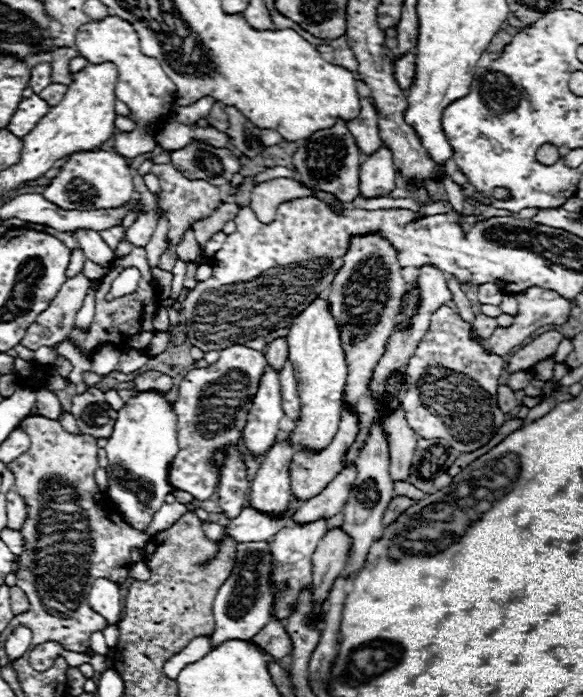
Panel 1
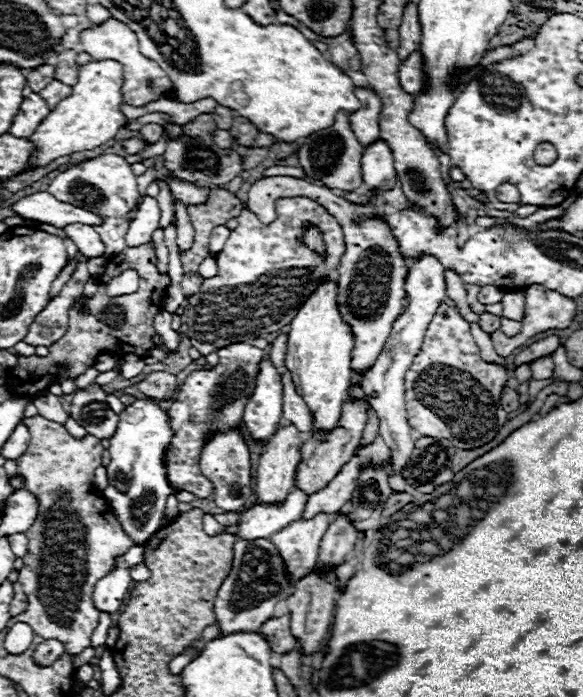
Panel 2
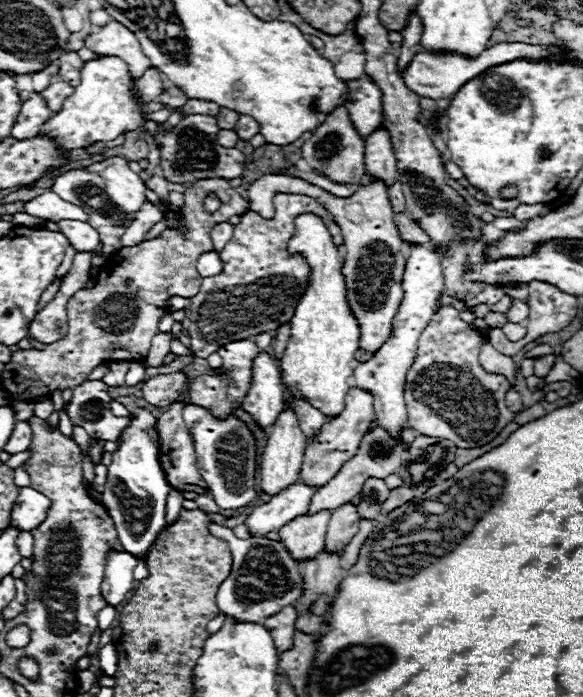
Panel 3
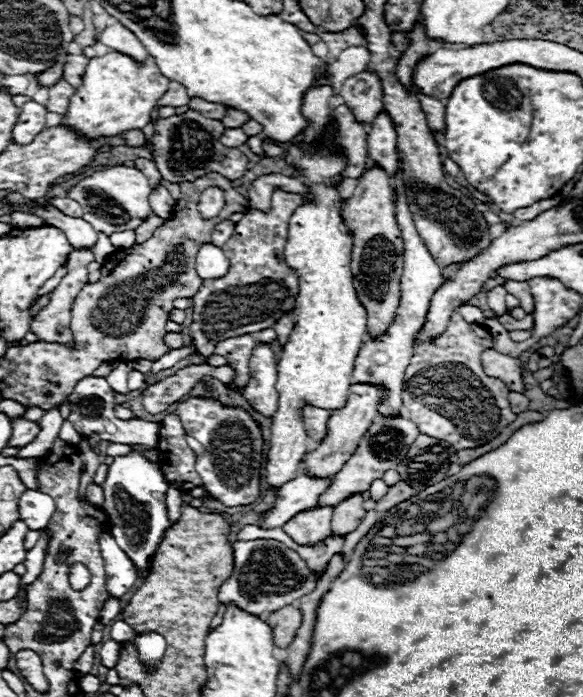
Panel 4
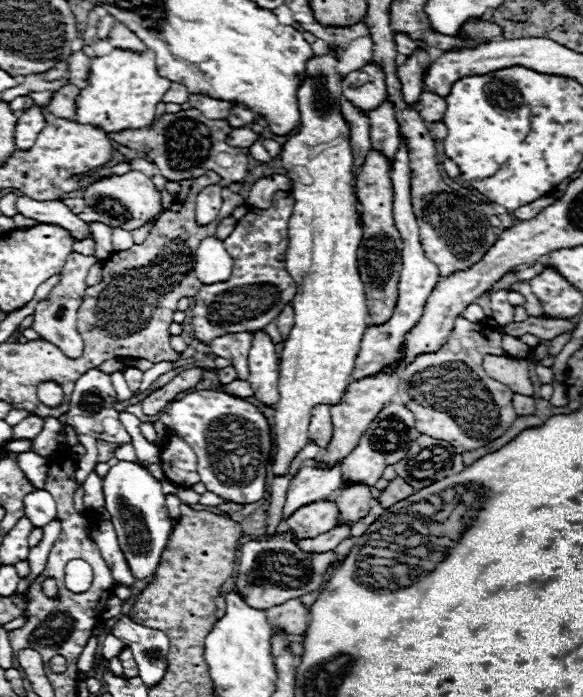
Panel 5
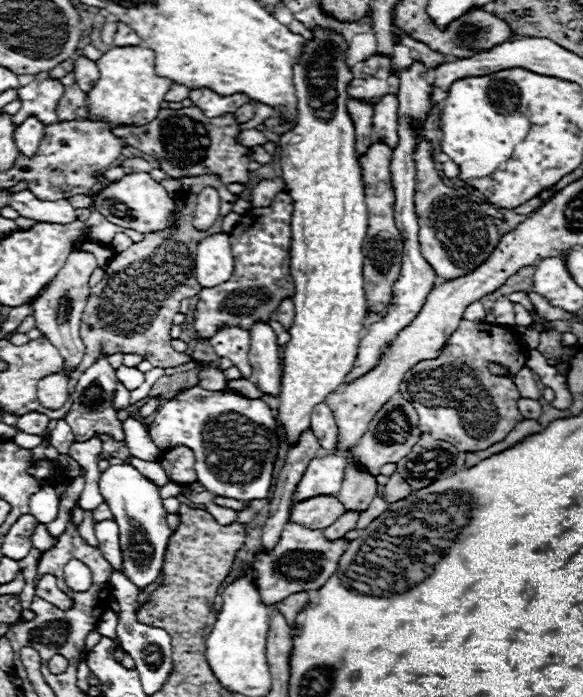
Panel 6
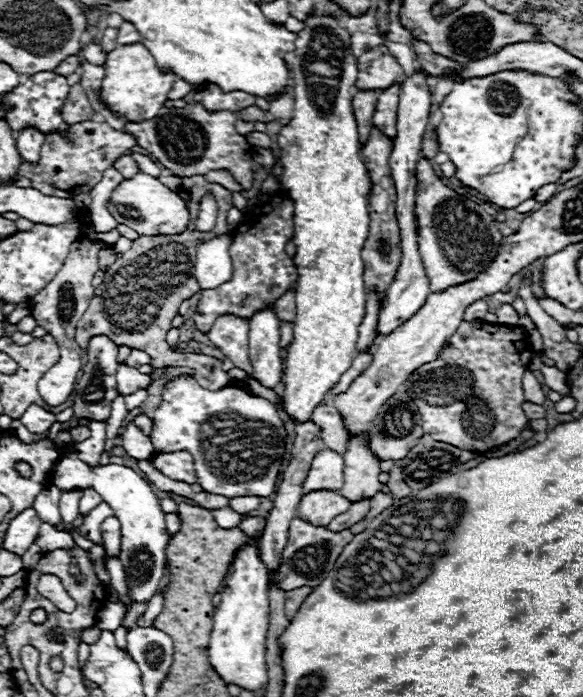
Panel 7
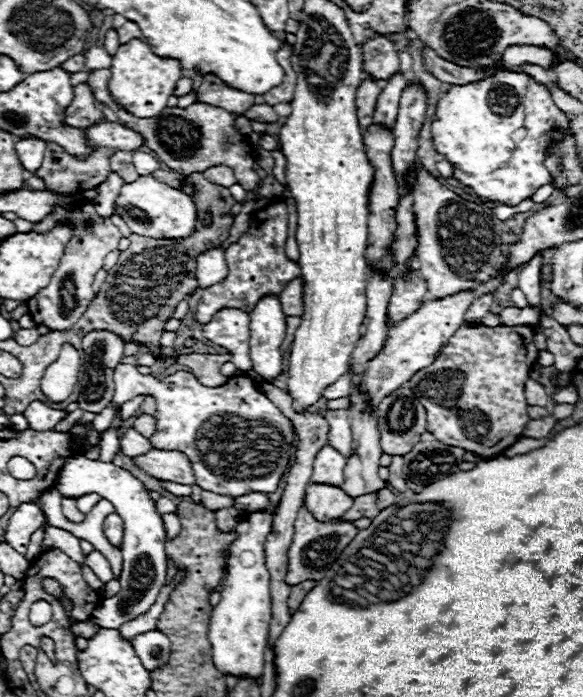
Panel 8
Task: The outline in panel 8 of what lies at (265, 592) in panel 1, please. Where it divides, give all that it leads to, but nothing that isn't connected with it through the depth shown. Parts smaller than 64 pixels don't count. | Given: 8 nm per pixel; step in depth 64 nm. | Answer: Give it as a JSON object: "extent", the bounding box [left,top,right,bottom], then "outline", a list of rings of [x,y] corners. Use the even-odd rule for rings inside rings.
{"extent":[286,508,358,586],"outline":[[[308,508],[298,510],[298,518],[294,522],[294,540],[288,550],[288,574],[286,582],[290,586],[296,586],[304,580],[322,580],[324,574],[328,572],[328,566],[342,554],[342,550],[352,542],[352,538],[358,534],[358,528],[354,522],[338,522],[338,520],[328,520],[328,522],[318,522]]]}

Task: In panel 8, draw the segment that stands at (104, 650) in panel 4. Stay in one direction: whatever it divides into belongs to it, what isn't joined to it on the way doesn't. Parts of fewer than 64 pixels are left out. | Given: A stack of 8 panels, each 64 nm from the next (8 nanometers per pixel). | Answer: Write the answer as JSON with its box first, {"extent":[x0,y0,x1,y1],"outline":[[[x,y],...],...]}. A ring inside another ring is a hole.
{"extent":[54,454,168,628],"outline":[[[78,454],[78,456],[68,458],[68,462],[64,462],[60,478],[54,488],[66,498],[98,494],[110,500],[116,512],[124,520],[124,538],[120,544],[122,558],[124,558],[122,574],[120,574],[120,592],[112,598],[104,598],[104,602],[96,606],[96,610],[92,612],[94,622],[100,628],[120,628],[124,622],[134,620],[136,616],[148,612],[166,582],[168,556],[164,552],[164,542],[166,542],[164,522],[154,512],[154,502],[146,496],[146,488],[142,486],[142,482],[134,478],[130,472],[126,472],[124,468],[114,466],[112,462],[90,460]]]}

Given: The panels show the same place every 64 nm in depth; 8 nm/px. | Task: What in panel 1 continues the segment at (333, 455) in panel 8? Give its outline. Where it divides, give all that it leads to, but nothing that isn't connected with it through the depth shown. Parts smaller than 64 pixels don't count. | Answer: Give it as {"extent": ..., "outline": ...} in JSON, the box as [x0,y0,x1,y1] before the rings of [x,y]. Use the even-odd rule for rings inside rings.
{"extent":[226,500,300,542],"outline":[[[292,500],[294,504],[280,516],[270,516],[264,512],[258,512],[254,508],[244,508],[240,516],[232,518],[230,524],[226,526],[226,534],[232,536],[236,542],[258,542],[258,540],[272,540],[272,536],[288,526],[292,522],[292,514],[298,510],[300,500]]]}

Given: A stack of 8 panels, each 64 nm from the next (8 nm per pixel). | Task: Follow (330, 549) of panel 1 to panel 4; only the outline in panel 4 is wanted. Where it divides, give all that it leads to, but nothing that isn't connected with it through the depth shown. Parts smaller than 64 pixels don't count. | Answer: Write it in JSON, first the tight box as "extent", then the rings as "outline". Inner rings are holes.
{"extent":[332,492,366,534],"outline":[[[362,492],[352,494],[344,502],[334,506],[332,532],[334,534],[348,534],[360,524],[360,520],[364,516],[366,516],[366,510],[364,510],[364,496],[362,496]]]}

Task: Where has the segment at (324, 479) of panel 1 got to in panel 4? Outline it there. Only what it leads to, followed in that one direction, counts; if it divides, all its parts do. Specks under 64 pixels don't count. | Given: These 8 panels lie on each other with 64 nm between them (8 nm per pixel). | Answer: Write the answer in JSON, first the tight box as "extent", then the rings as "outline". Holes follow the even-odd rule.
{"extent":[304,384,388,476],"outline":[[[352,384],[348,398],[346,398],[346,406],[340,410],[332,410],[332,416],[328,420],[328,438],[324,438],[316,450],[312,450],[304,456],[306,472],[312,476],[336,474],[344,466],[344,462],[354,454],[354,450],[360,444],[362,436],[366,434],[368,426],[378,416],[378,406],[386,396],[388,396],[388,390],[384,386]]]}

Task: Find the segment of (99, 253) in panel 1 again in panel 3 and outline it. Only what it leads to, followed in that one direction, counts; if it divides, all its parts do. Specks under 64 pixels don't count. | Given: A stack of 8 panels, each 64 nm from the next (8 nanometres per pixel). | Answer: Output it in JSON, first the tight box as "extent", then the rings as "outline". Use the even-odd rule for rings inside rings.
{"extent":[56,220,98,252],"outline":[[[60,220],[56,222],[62,230],[62,234],[68,238],[68,242],[78,250],[78,252],[92,252],[98,244],[98,232],[88,224],[88,222],[72,222],[72,220]]]}

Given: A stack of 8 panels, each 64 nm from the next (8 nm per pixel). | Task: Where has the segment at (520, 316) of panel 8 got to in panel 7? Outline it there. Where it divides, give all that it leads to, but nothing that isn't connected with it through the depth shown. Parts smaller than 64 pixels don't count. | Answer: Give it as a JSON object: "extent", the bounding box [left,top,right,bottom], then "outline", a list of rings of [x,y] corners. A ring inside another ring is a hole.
{"extent":[496,304,518,326],"outline":[[[502,304],[500,308],[498,308],[498,312],[496,312],[496,316],[498,316],[498,324],[508,324],[508,326],[516,326],[518,324],[518,312],[510,306],[510,304]]]}

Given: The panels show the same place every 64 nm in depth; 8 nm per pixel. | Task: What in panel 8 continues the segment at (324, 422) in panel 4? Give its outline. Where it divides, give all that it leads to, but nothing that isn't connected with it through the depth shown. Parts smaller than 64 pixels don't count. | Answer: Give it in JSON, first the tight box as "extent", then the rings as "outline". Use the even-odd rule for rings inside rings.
{"extent":[322,410,352,458],"outline":[[[322,410],[330,424],[328,444],[334,446],[346,458],[352,456],[352,428],[346,410]]]}

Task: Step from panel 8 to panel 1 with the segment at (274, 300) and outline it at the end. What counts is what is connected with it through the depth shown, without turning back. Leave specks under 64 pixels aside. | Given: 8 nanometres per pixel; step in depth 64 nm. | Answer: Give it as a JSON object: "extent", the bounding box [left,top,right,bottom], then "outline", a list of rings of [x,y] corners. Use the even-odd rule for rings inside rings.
{"extent":[242,366,284,456],"outline":[[[266,366],[264,372],[266,374],[260,378],[258,392],[248,410],[248,424],[242,432],[246,448],[258,456],[264,456],[264,452],[276,442],[280,434],[278,422],[284,418],[278,370]]]}

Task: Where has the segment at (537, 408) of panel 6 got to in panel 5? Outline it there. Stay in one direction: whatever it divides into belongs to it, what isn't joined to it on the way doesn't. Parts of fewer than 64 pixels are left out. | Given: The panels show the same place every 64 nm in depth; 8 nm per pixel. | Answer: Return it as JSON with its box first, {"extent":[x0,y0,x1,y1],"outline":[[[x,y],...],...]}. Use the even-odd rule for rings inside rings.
{"extent":[514,394,536,416],"outline":[[[514,394],[514,410],[518,416],[530,416],[536,412],[536,402],[530,396],[520,396]]]}

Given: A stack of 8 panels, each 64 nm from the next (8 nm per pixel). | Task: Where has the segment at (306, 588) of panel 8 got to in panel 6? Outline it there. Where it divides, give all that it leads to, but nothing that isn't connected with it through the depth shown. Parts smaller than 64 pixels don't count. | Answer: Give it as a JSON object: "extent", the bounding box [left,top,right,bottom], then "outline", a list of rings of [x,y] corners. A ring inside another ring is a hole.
{"extent":[280,592,308,626],"outline":[[[300,592],[300,594],[290,594],[288,598],[284,598],[284,602],[280,602],[280,612],[284,614],[284,618],[288,620],[290,626],[294,626],[296,614],[306,606],[308,602],[308,592]]]}

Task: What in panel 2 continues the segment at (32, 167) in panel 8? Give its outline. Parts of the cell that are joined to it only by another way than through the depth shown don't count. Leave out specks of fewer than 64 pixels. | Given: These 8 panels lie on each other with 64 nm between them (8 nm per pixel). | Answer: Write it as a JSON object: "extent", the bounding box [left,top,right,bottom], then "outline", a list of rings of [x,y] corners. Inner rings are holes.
{"extent":[10,94,50,138],"outline":[[[30,94],[28,98],[24,98],[14,122],[12,122],[12,128],[10,128],[10,134],[16,136],[16,138],[28,138],[36,132],[36,128],[40,126],[40,122],[50,114],[50,108],[46,104],[46,100],[42,100],[38,94]]]}

